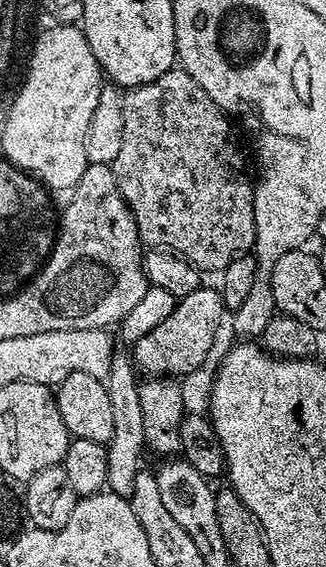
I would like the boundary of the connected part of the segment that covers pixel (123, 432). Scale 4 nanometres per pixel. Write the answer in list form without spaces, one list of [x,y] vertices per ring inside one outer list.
[[[116,349],[111,355],[110,372],[105,377],[110,406],[113,409],[113,438],[107,445],[107,475],[108,489],[118,494],[125,501],[130,501],[133,488],[136,485],[136,474],[141,470],[141,456],[146,449],[144,434],[144,415],[141,413],[139,380],[134,367],[134,361],[127,349]]]

